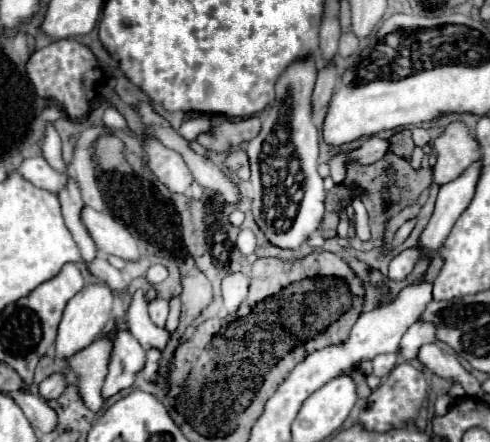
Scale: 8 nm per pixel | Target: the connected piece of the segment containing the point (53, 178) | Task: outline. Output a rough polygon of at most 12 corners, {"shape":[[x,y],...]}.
{"shape":[[43,157],[25,159],[17,173],[35,187],[57,191],[65,175]]}

